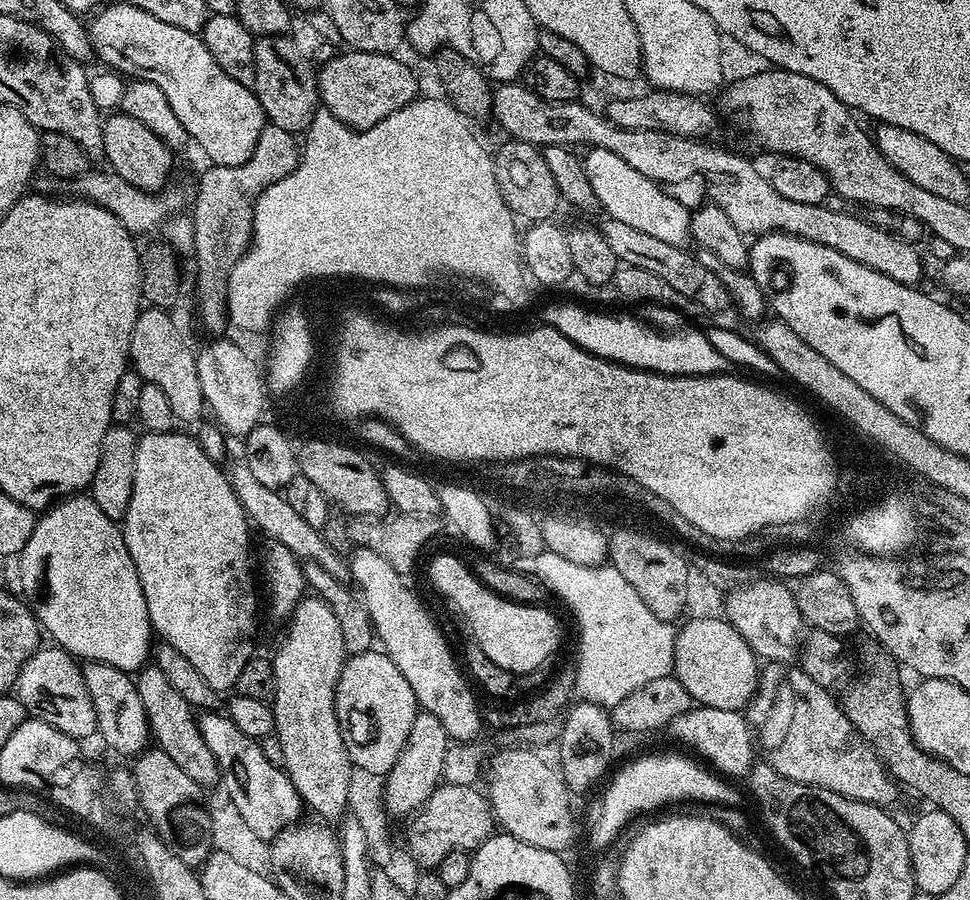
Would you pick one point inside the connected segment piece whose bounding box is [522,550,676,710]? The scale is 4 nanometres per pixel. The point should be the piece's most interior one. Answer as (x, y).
(623, 645)

